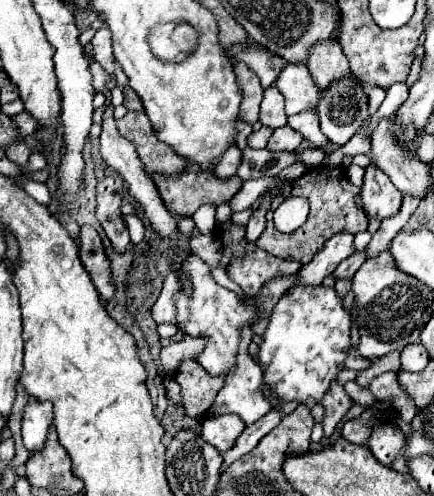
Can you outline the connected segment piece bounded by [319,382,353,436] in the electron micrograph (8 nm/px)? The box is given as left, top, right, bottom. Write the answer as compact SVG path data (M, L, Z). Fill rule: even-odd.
M333 382L329 386L329 392L321 398L319 402L323 408L325 408L325 418L323 418L323 430L325 430L325 436L331 436L337 422L343 420L343 416L347 414L347 410L353 406L353 400L345 394L343 386Z

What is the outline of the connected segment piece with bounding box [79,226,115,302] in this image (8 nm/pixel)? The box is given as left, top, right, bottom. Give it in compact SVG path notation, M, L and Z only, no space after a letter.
M81 226L79 256L81 256L83 266L89 270L91 280L93 280L101 300L107 302L113 296L115 286L111 282L111 268L109 268L109 260L107 260L105 252L103 252L101 238L93 226Z

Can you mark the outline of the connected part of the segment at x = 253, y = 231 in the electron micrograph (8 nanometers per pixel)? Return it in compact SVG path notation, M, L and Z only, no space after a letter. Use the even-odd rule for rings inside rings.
M267 198L259 208L253 210L253 216L251 216L251 220L247 224L247 232L245 232L245 242L255 242L263 234L265 222L267 222L265 220L265 212L267 212L269 204L271 204L271 198Z

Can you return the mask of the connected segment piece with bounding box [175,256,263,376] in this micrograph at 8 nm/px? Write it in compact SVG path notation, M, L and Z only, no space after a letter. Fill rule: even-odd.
M187 256L181 270L185 270L191 278L193 296L187 298L183 292L177 292L177 296L175 296L175 300L177 300L177 326L185 334L205 336L207 346L197 356L197 362L211 376L217 376L217 374L227 376L227 372L233 372L233 368L237 366L237 344L241 342L241 328L257 324L263 316L263 308L261 308L261 304L251 304L251 302L237 300L235 292L231 292L227 288L221 288L211 278L209 266L197 256Z

